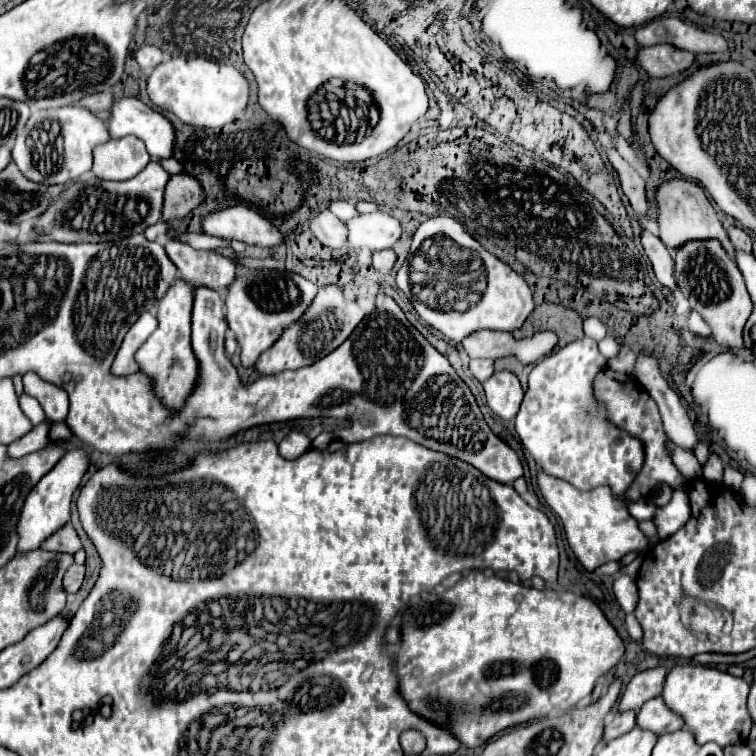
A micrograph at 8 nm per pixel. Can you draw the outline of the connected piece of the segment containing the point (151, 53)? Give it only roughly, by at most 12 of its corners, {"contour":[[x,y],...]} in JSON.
{"contour":[[152,45],[134,51],[134,59],[146,75],[162,63],[162,51]]}

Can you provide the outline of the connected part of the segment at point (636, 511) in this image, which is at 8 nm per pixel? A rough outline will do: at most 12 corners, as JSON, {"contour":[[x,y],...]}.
{"contour":[[643,499],[628,505],[638,521],[651,520],[657,506]]}

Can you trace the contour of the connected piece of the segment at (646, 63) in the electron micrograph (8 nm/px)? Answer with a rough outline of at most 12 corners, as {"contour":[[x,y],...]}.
{"contour":[[674,45],[640,47],[636,63],[650,77],[688,69],[694,53]]}

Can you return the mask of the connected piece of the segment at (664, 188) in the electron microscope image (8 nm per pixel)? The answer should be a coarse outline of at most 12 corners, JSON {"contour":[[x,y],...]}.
{"contour":[[656,187],[658,233],[674,249],[692,239],[730,239],[702,187]]}

